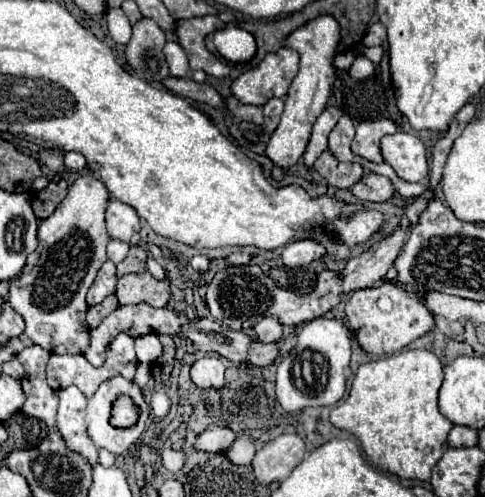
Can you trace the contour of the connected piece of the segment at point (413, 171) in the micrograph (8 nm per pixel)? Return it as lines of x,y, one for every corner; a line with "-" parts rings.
396,132
392,136
384,136
380,148
384,160
402,180
424,182
428,178
426,148
418,136
408,132

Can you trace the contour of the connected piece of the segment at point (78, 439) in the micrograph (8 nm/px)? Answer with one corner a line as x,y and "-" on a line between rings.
68,386
58,392
60,396
60,406
58,406
58,430
70,450
76,450
84,458
90,460
94,466
98,460
98,450
92,446
88,434
86,434
86,424
84,424
84,414
86,414
86,396
76,388

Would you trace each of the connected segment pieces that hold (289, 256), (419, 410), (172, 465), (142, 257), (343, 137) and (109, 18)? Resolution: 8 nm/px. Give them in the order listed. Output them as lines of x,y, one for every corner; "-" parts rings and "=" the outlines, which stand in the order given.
298,240
290,242
284,246
282,252
282,264
286,268
296,268
296,266
308,266
314,260
324,256
324,248
312,240
=
406,350
360,364
348,398
332,408
330,422
356,436
368,462
378,470
399,478
430,480
434,464
448,448
446,436
454,426
438,410
438,388
443,378
443,365
428,350
=
162,450
162,466
168,470
168,472
172,472
172,474
176,474
176,472
180,472
182,468
184,468
184,462
186,462
186,454
182,452
182,450
=
130,246
126,260
118,264
118,272
116,272
118,278
124,274
132,274
132,272
144,272
146,270
146,258
148,258
148,252
142,246
=
344,114
338,124
332,128
330,136
328,136
328,150
332,152
332,156
340,162
358,162
362,164
364,168
370,166
368,160
364,160
362,156
356,156
352,150
350,150
350,142
354,140
354,124
352,120
=
110,8
106,12
106,22
108,25
109,36
116,44
128,44
132,36
132,26
122,12
122,8

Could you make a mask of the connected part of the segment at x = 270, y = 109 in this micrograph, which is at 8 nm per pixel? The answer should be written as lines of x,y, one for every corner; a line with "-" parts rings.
272,98
264,104
264,130
268,134
272,134
280,122
280,116
282,116
282,110
284,110
284,100
282,98

